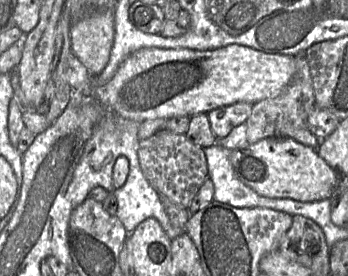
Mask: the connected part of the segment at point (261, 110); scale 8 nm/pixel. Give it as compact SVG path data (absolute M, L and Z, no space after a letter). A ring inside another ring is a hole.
M303 52L295 55L295 73L281 94L253 104L251 115L246 121L248 143L254 144L267 138L291 138L305 146L317 148L320 140L308 126L308 117L315 107L310 68Z

